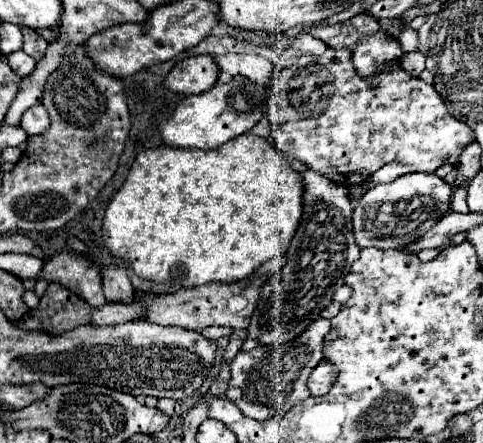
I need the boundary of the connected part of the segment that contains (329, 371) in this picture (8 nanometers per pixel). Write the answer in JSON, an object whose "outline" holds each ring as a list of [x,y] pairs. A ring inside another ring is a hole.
{"outline":[[[321,361],[307,379],[307,389],[311,391],[311,395],[325,395],[335,379],[335,373],[337,371],[329,361]]]}

